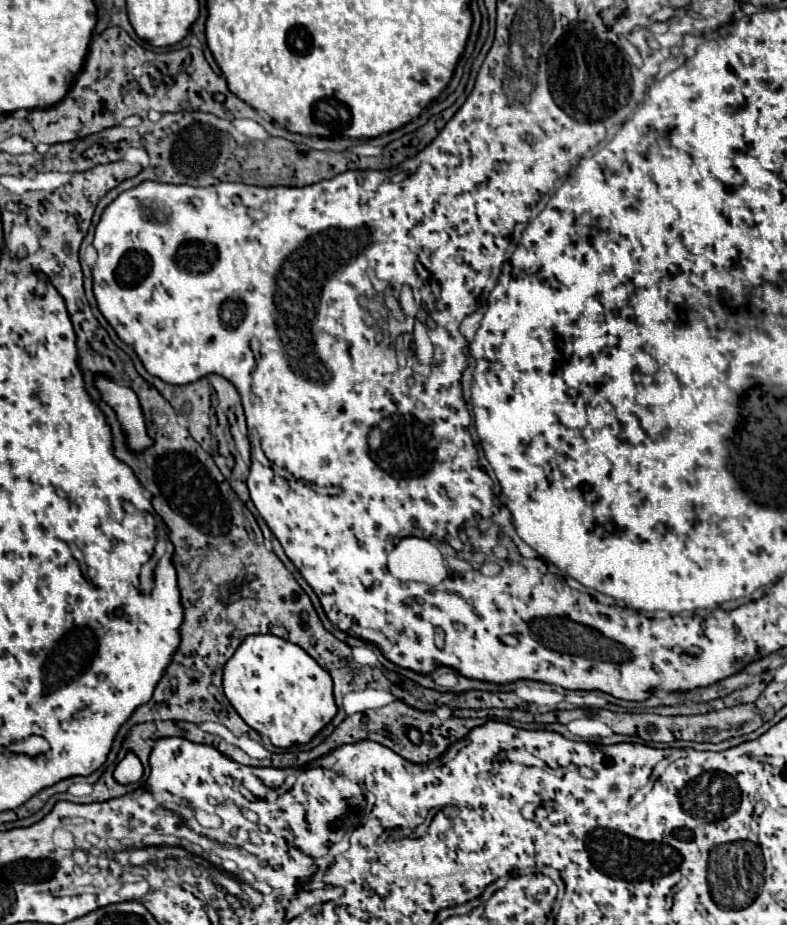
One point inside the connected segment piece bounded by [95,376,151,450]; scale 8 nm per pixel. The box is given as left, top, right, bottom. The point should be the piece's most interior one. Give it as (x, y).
(126, 405)

